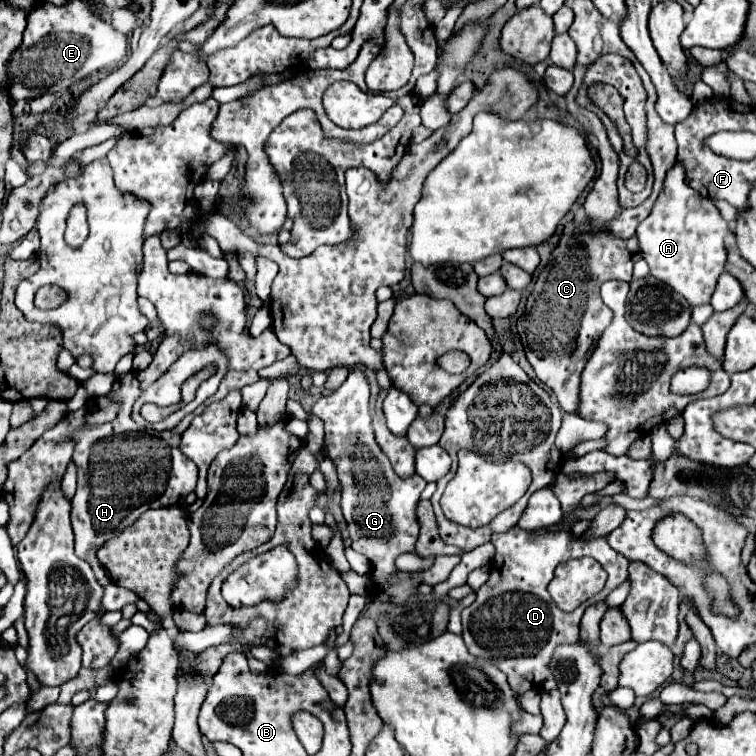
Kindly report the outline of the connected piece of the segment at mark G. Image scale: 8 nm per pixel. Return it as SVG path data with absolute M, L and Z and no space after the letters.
M352 369L348 379L332 391L330 395L316 401L312 413L322 419L326 429L326 455L338 467L338 479L342 485L342 511L348 521L352 549L366 555L372 563L372 577L376 581L378 597L382 601L390 601L394 605L406 601L410 595L418 593L418 581L406 579L396 583L386 583L386 577L396 573L394 559L400 553L412 553L414 543L418 539L418 521L416 521L416 505L420 501L420 493L426 487L422 477L414 475L410 479L400 479L390 461L384 457L382 449L376 445L372 431L372 413L370 413L370 385L360 369Z

